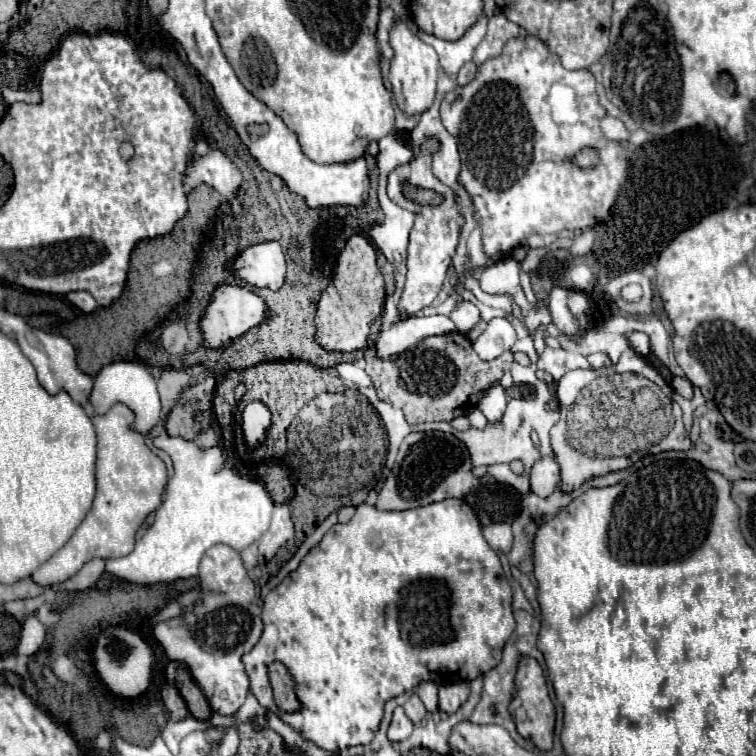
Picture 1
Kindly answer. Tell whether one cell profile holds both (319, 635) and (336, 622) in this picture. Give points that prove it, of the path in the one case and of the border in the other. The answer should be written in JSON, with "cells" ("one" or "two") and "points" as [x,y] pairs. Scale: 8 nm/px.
{"cells":"one","points":[[332,635]]}

